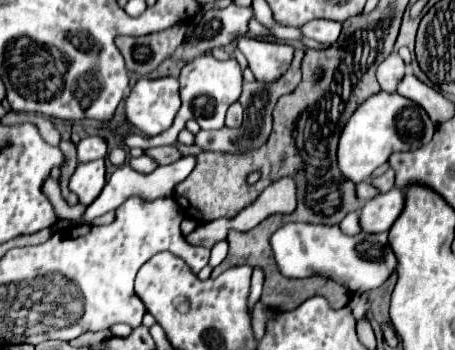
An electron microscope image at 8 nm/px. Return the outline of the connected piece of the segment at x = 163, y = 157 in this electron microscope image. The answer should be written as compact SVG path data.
M160 146L160 148L150 148L146 150L148 156L152 156L158 164L172 164L182 158L182 152L176 146Z

